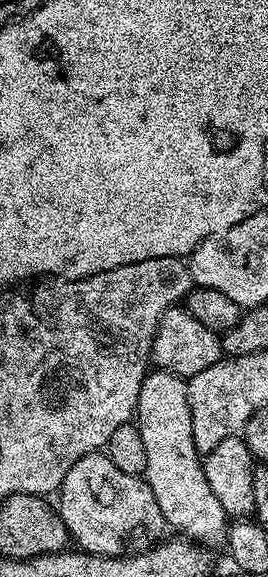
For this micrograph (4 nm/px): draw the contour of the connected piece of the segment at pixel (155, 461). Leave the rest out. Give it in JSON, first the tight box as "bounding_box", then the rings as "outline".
{"bounding_box":[134,369,230,546],"outline":[[[164,369],[149,372],[140,384],[134,424],[136,430],[142,435],[142,447],[146,451],[146,471],[143,478],[148,482],[150,491],[154,491],[154,499],[158,499],[158,507],[160,514],[164,516],[165,526],[169,530],[176,529],[172,531],[187,540],[195,541],[197,545],[223,546],[228,535],[230,518],[226,515],[226,511],[222,511],[222,503],[218,503],[214,491],[210,491],[210,483],[206,483],[201,454],[197,453],[194,447],[188,402],[188,381]]]}

